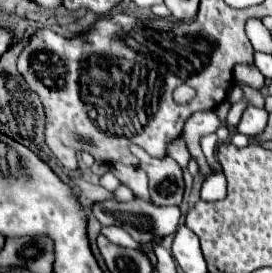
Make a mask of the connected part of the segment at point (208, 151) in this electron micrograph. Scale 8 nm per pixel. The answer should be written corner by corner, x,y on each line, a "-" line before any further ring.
215,133
201,137
201,149
203,149
203,153
205,153
211,169
221,169
219,161
215,159
215,147
217,147
217,135

